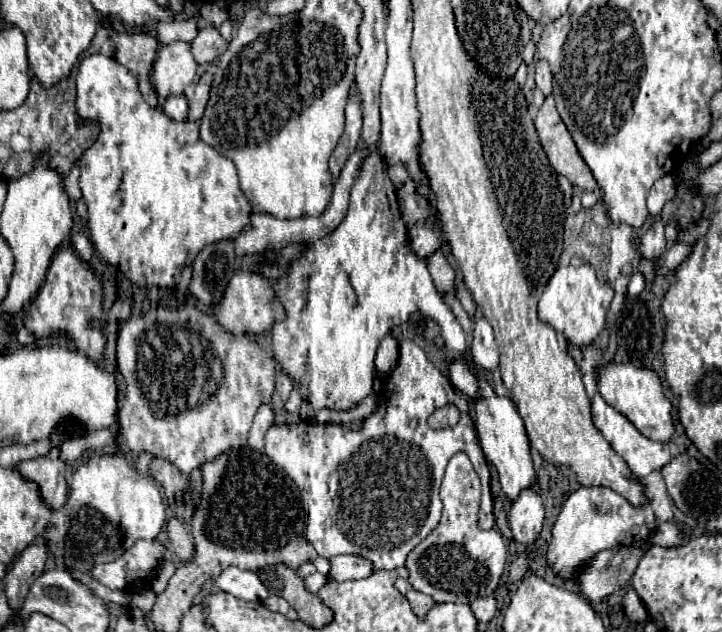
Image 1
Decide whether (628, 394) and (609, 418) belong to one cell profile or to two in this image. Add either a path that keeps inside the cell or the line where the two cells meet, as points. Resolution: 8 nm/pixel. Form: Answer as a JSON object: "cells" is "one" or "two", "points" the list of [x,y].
{"cells":"two","points":[[599,393],[612,408],[618,410],[620,414],[624,414],[646,436]]}

